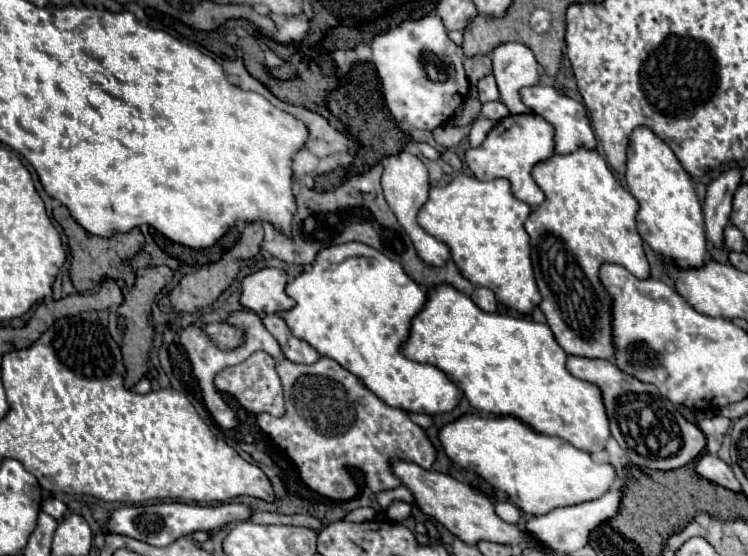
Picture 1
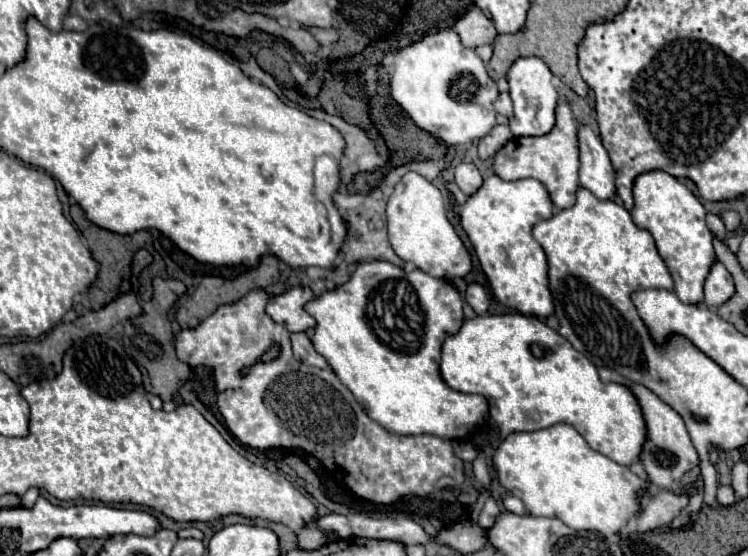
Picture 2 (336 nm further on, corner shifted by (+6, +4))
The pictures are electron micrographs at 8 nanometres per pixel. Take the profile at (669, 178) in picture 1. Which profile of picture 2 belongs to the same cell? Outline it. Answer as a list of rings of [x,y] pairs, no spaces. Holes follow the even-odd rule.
[[[649,170],[649,172],[639,174],[633,184],[633,200],[635,200],[635,204],[633,204],[631,216],[637,226],[649,230],[651,236],[655,238],[659,256],[663,258],[663,262],[669,268],[669,274],[673,278],[673,292],[685,304],[703,304],[703,282],[705,282],[709,268],[715,260],[715,252],[713,252],[713,244],[711,244],[713,236],[705,224],[703,204],[697,200],[697,196],[683,182],[679,182],[677,178],[673,178],[671,174],[667,174],[663,170]]]

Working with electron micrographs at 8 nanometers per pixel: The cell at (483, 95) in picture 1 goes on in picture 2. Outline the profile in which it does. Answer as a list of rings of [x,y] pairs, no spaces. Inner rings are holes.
[[[501,92],[499,96],[497,96],[497,100],[495,100],[495,110],[499,112],[499,114],[503,114],[503,116],[511,116],[511,110],[513,110],[513,106],[511,106],[511,98],[509,98],[509,92]]]

